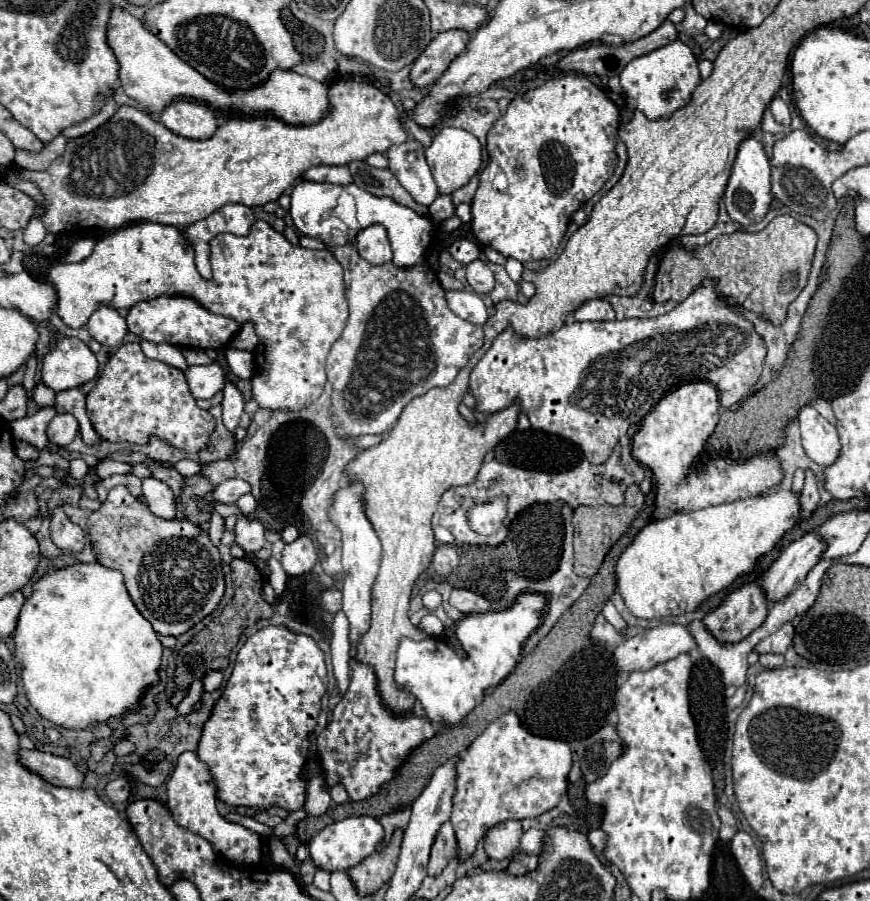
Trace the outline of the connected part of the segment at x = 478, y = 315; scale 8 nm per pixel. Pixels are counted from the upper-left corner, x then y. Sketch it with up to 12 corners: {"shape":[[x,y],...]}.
{"shape":[[447,291],[447,303],[461,319],[483,325],[487,307],[477,293]]}

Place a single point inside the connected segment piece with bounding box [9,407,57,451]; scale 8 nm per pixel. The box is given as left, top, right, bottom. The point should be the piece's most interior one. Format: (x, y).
(32, 429)

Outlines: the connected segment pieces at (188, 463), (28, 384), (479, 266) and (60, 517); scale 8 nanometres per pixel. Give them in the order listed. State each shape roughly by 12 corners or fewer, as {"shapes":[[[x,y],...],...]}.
{"shapes":[[[191,459],[177,463],[155,461],[161,467],[173,467],[183,477],[201,471],[201,465]],[[37,357],[27,361],[23,379],[29,399],[33,397],[33,387],[37,383]],[[483,261],[467,265],[467,283],[479,293],[491,293],[495,279]],[[61,505],[51,515],[51,539],[63,551],[81,551],[85,531]]]}

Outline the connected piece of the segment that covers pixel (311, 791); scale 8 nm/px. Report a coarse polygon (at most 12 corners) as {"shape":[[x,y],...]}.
{"shape":[[313,777],[307,787],[305,811],[323,815],[331,797],[321,789],[321,779]]}

